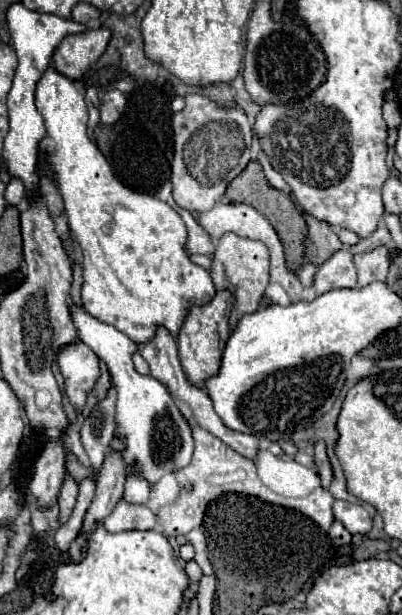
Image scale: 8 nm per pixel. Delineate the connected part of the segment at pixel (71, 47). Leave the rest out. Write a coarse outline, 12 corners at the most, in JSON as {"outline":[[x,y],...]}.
{"outline":[[109,30],[71,34],[51,64],[69,80],[105,52]]}

